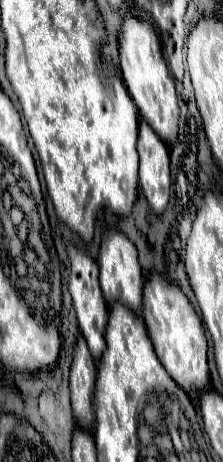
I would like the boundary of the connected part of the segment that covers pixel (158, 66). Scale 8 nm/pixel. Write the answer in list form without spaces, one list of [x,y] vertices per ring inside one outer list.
[[[127,16],[123,22],[123,32],[119,38],[119,54],[121,54],[121,78],[141,118],[155,130],[155,134],[165,142],[173,144],[177,140],[177,120],[179,120],[179,106],[177,106],[177,92],[171,78],[171,72],[163,60],[161,44],[157,32],[149,22],[137,20],[135,16]]]

